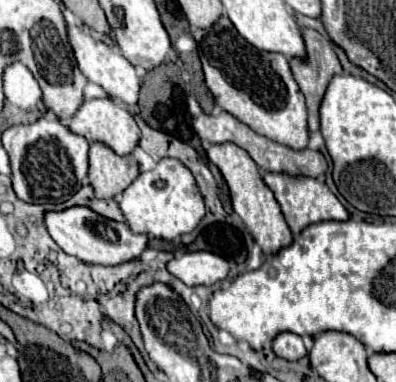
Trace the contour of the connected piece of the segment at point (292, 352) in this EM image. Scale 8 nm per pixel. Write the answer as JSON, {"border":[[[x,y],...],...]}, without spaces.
{"border":[[[278,334],[278,338],[274,338],[274,344],[272,344],[272,350],[278,358],[282,360],[288,360],[288,362],[294,362],[294,360],[300,360],[304,354],[306,354],[306,348],[304,348],[304,342],[298,334]]]}

